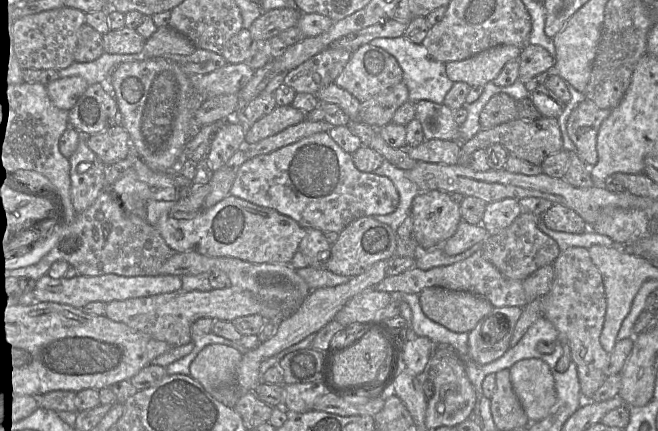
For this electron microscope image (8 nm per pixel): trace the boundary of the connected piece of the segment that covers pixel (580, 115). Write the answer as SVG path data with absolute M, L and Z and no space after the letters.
M581 102L570 114L567 132L576 147L577 155L588 166L598 161L597 135L603 121L611 110L601 109L594 102Z

